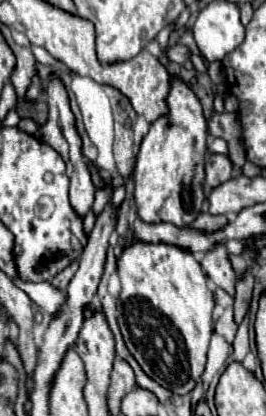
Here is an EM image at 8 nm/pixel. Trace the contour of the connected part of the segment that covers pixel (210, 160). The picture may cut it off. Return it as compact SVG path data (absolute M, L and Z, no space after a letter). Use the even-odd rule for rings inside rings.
M208 153L206 155L206 183L208 187L216 187L228 179L232 179L232 161L228 155Z

